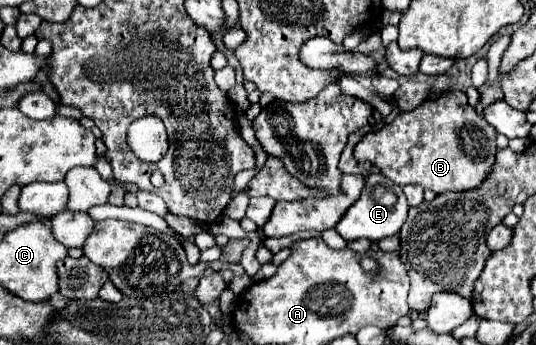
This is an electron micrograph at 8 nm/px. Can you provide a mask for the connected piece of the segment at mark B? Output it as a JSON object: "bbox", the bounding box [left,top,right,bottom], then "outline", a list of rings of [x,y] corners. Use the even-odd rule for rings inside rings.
{"bbox":[353,90,495,194],"outline":[[[449,90],[415,110],[401,112],[379,132],[365,134],[353,148],[355,160],[373,162],[395,184],[419,184],[435,194],[481,186],[495,162],[495,152],[493,126],[467,104],[467,96],[461,90]]]}

